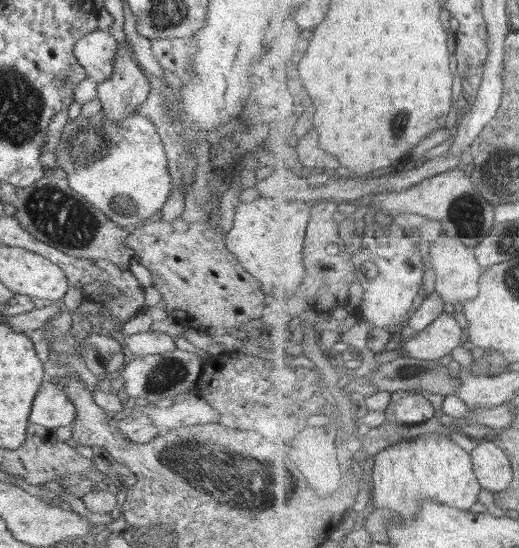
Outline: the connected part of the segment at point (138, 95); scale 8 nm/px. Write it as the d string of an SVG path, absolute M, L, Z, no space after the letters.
M118 42L113 75L99 84L96 96L107 120L120 122L147 100L154 81L147 79L138 64L133 49L127 49L125 43Z

